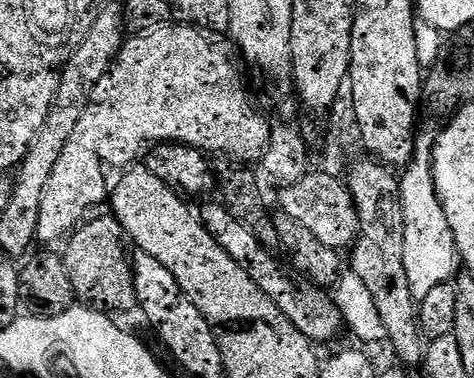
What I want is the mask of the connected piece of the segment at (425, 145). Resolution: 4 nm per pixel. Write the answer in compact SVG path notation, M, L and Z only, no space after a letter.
M418 134L413 149L413 160L404 168L401 180L401 204L405 214L405 252L407 281L413 298L420 301L435 289L435 285L449 283L454 278L455 248L453 234L447 225L447 217L441 208L437 190L433 184L434 136Z

